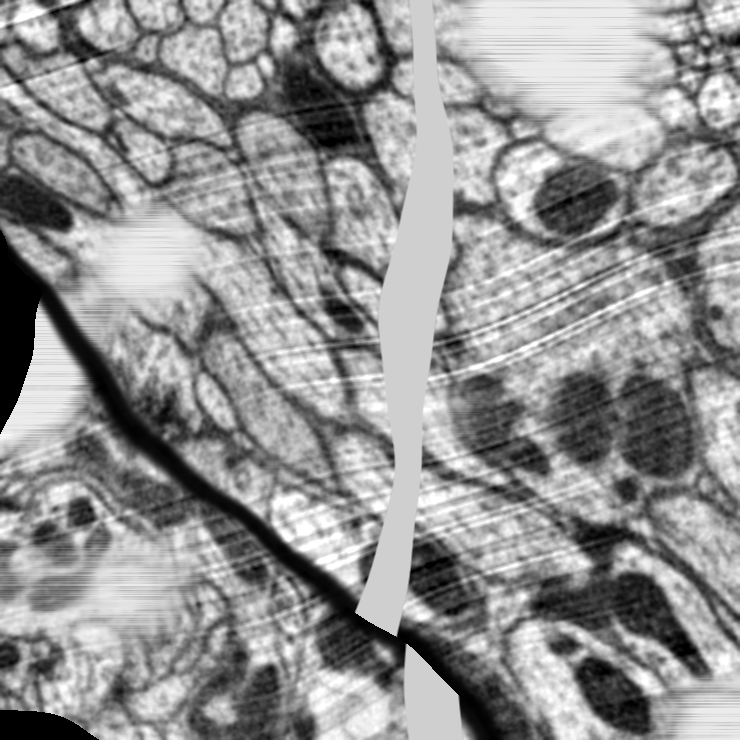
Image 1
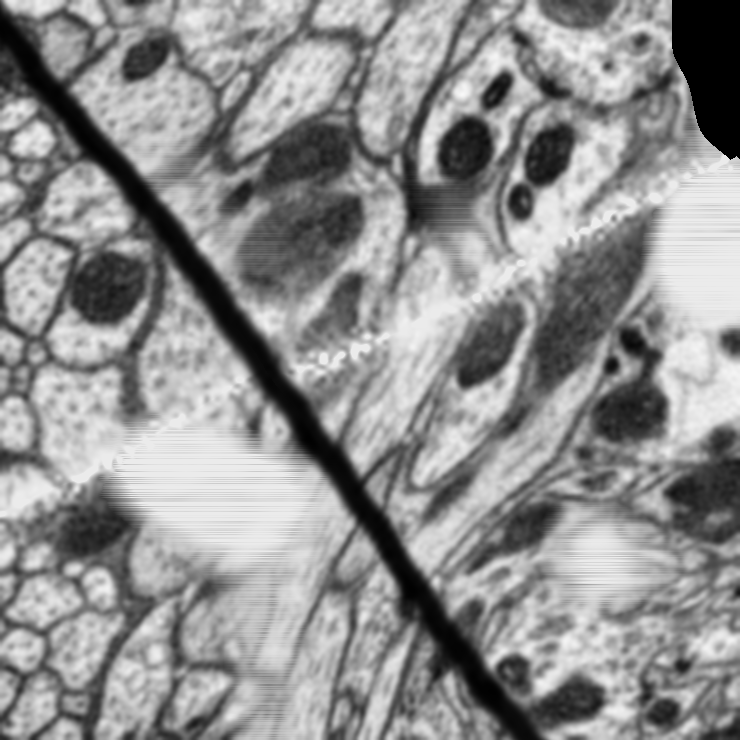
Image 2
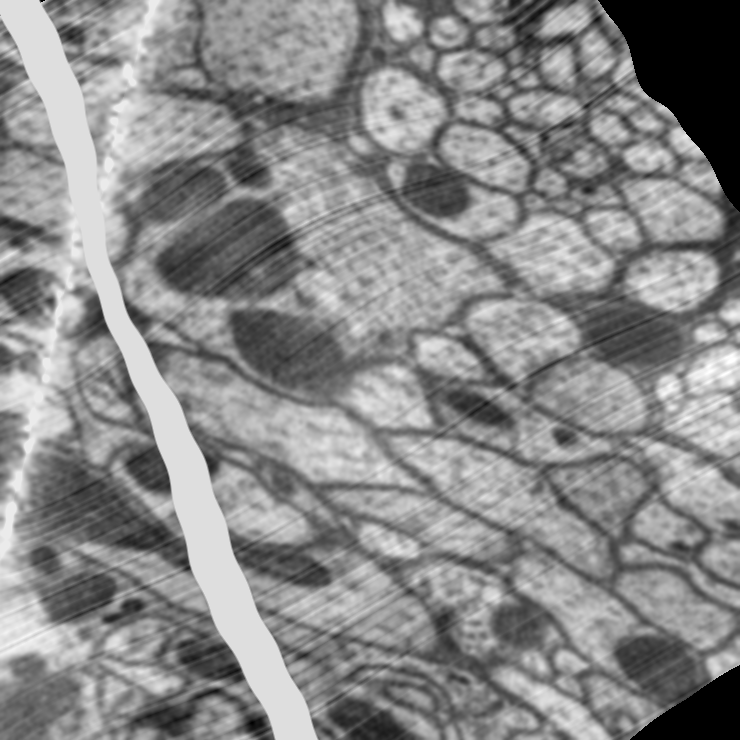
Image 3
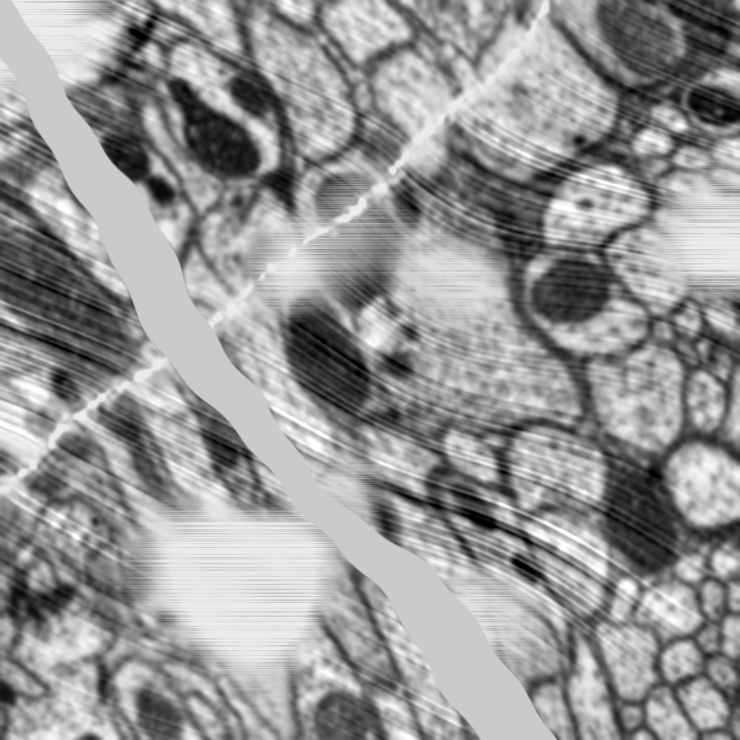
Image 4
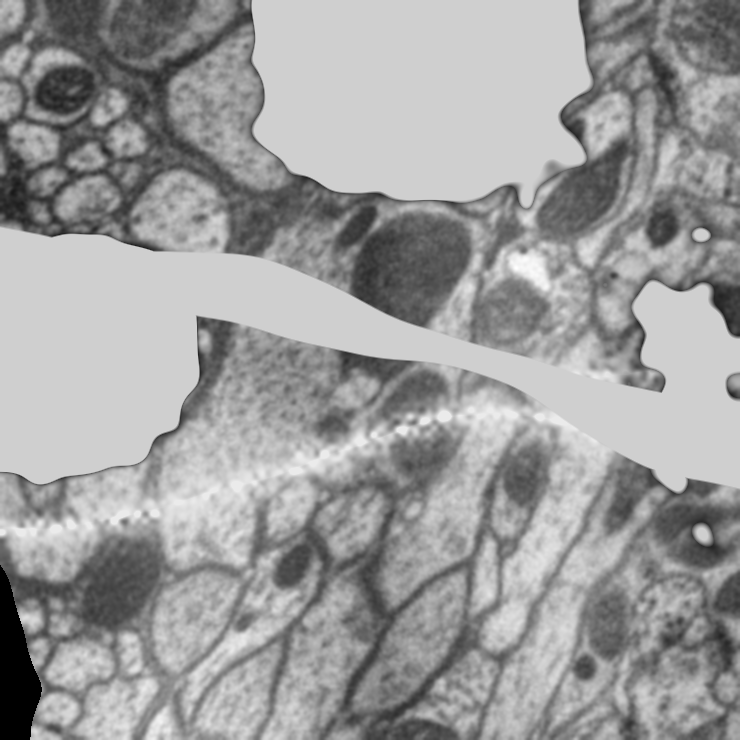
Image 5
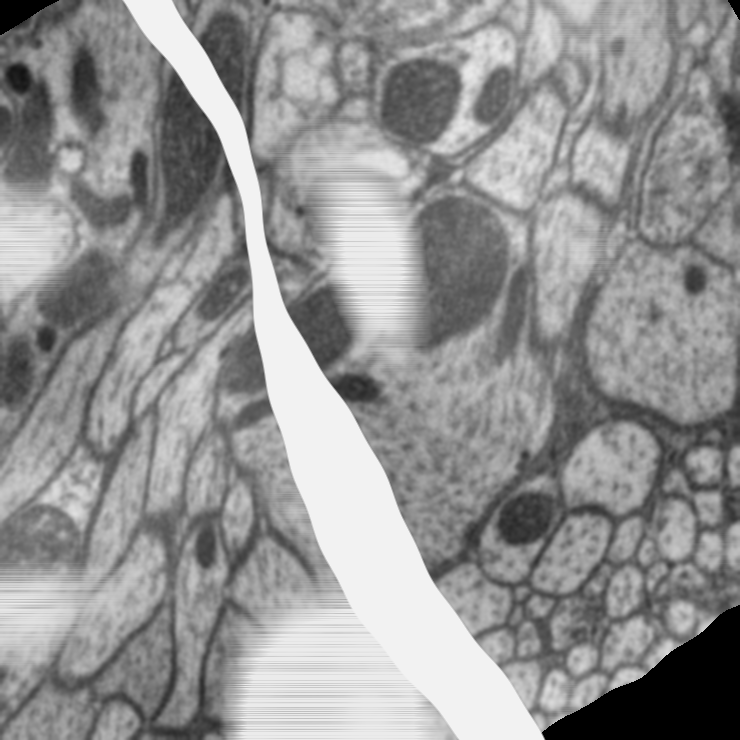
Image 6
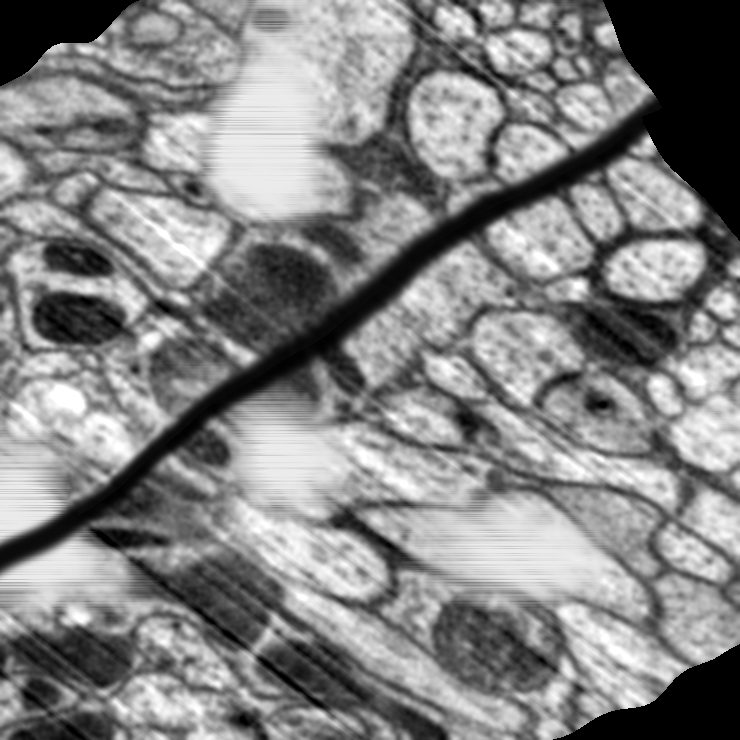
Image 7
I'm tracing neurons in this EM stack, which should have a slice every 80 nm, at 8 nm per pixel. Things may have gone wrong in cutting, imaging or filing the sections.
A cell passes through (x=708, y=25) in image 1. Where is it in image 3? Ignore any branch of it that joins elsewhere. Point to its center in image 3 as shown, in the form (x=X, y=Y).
(x=575, y=19)

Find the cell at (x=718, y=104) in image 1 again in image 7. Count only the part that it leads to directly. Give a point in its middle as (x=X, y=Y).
(x=519, y=51)

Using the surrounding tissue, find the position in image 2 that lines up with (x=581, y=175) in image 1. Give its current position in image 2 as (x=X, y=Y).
(x=81, y=288)

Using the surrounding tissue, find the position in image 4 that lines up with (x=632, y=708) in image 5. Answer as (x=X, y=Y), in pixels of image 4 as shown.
(x=103, y=661)

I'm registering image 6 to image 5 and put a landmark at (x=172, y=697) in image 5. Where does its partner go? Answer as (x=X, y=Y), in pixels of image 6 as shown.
(x=191, y=718)

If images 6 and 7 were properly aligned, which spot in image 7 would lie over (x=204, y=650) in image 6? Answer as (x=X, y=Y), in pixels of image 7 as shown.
(x=575, y=447)

